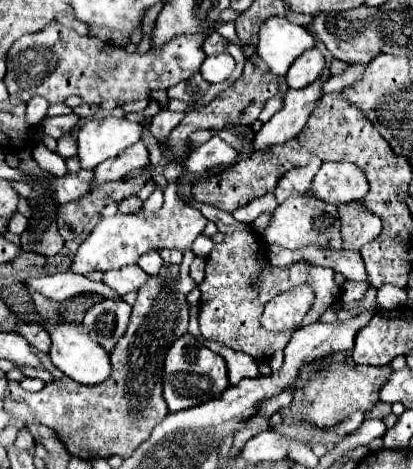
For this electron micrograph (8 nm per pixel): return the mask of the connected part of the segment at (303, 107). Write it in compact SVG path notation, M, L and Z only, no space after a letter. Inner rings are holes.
M331 73L321 75L315 83L303 87L303 89L289 89L285 95L285 107L283 111L275 113L263 129L255 135L255 151L267 149L271 145L289 141L291 137L299 135L299 131L305 127L311 111L315 111L317 101L323 95L323 83L331 77Z

